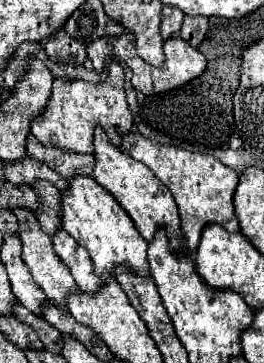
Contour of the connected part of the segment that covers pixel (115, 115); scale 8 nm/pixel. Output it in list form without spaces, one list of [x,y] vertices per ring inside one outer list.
[[[112,60],[112,70],[104,82],[92,84],[84,80],[62,80],[54,78],[52,96],[46,108],[32,118],[30,132],[46,146],[58,146],[64,150],[74,150],[82,154],[92,154],[92,136],[94,126],[100,124],[108,134],[114,146],[120,146],[122,134],[130,132],[132,128],[132,114],[128,110],[126,94],[124,94],[124,72],[118,60]]]

